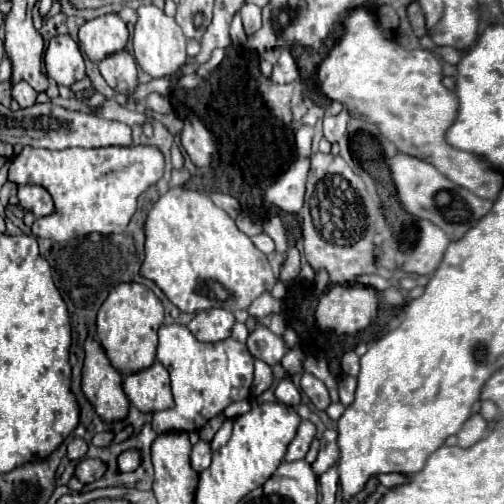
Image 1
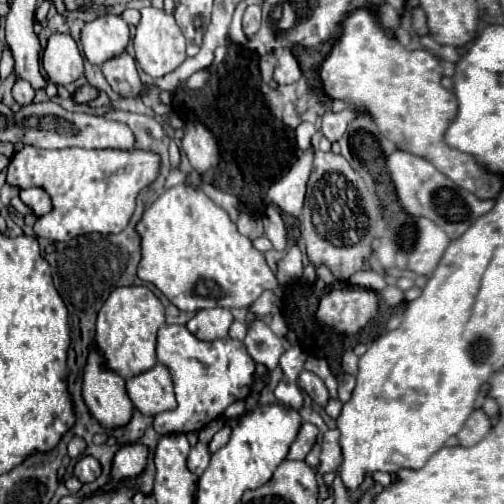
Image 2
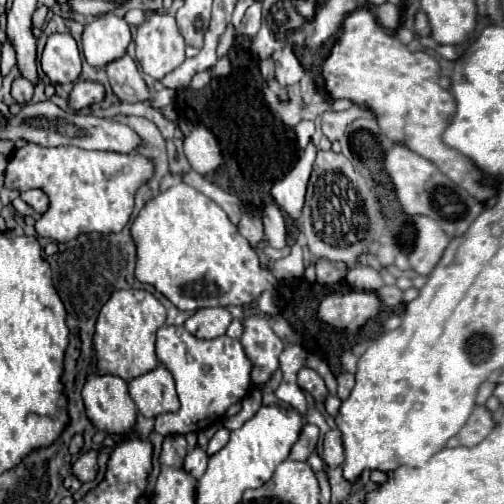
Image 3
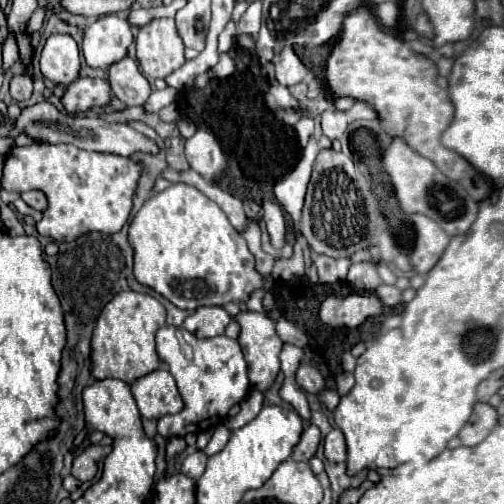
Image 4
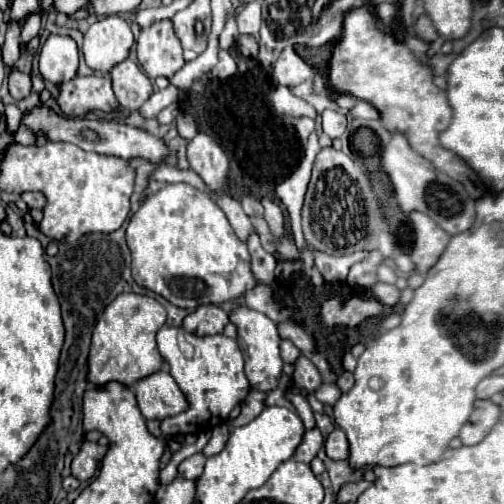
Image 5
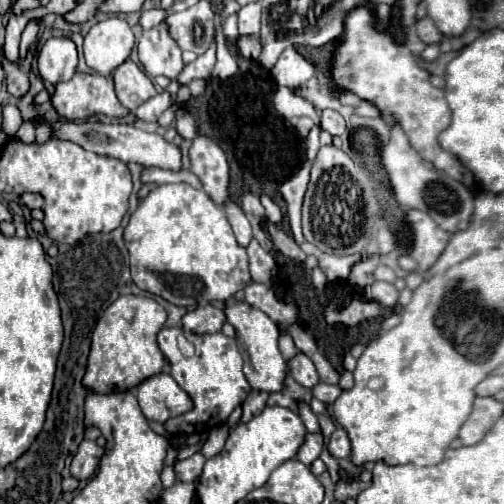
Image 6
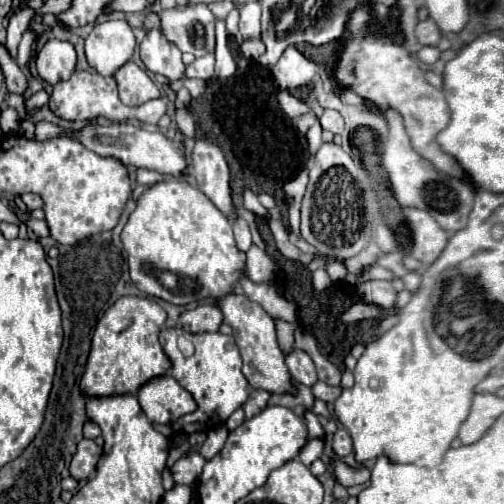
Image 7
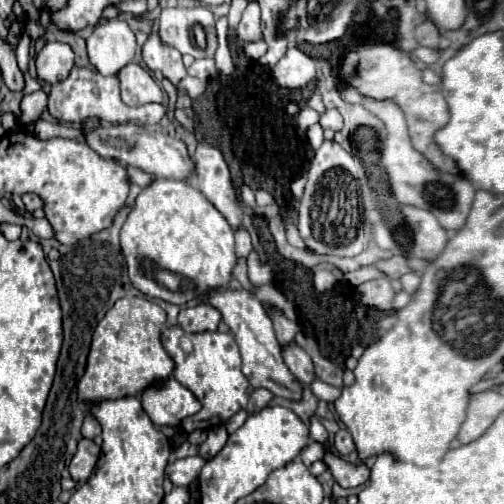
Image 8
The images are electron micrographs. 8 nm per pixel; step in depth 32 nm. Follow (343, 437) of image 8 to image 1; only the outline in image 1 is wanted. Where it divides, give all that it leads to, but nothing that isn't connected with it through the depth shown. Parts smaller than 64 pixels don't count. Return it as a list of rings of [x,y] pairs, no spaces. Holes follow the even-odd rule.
[[[326,430],[322,434],[322,440],[320,440],[320,450],[318,450],[318,456],[316,460],[310,464],[314,474],[322,474],[326,472],[338,458],[338,446],[336,446],[336,430]]]

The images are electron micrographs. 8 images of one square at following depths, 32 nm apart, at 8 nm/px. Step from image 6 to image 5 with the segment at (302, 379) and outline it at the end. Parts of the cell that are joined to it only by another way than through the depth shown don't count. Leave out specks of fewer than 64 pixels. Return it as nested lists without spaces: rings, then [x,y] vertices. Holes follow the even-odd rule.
[[[300,356],[296,362],[296,368],[294,368],[294,382],[308,392],[316,392],[322,386],[322,376],[308,358]]]

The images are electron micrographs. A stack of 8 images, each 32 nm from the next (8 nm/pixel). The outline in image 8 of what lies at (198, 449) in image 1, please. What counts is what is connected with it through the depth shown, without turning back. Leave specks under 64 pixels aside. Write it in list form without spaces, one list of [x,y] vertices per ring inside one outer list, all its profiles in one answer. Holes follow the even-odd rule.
[[[196,454],[196,456],[176,460],[174,464],[168,464],[166,474],[170,476],[174,486],[190,486],[200,476],[202,466],[204,466],[204,458]]]

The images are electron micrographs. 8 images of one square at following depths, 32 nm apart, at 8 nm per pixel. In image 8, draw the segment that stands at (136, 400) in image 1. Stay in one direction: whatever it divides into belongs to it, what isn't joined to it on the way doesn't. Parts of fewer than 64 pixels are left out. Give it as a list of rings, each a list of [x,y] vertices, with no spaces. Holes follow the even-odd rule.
[[[172,376],[152,384],[140,394],[144,412],[156,426],[178,426],[182,418],[200,410],[200,402]]]

